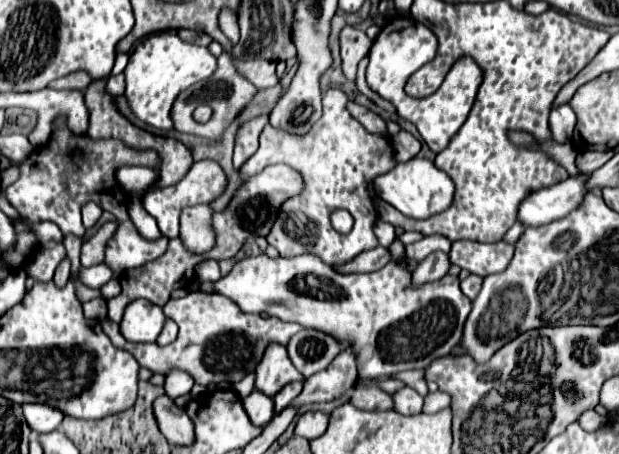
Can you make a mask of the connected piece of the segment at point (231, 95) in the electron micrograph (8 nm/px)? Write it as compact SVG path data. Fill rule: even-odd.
M220 54L216 72L210 78L206 78L202 82L196 82L188 90L180 92L180 98L176 98L176 102L172 104L172 114L170 116L172 116L174 128L178 132L188 132L188 134L196 134L196 136L206 138L206 140L216 140L226 130L226 126L236 118L236 114L252 100L256 92L257 89L254 85L244 77L238 76L238 72L232 64L232 56L230 54ZM200 104L208 104L212 108L212 118L206 124L198 124L198 122L192 120L192 112Z

